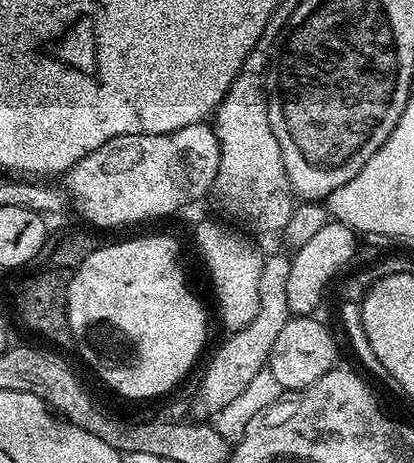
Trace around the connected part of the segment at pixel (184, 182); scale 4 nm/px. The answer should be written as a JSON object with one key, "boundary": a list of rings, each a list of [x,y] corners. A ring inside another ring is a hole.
{"boundary":[[[207,121],[195,122],[169,134],[119,134],[71,166],[63,175],[62,186],[71,205],[72,202],[76,205],[77,212],[89,222],[85,222],[89,227],[112,230],[115,226],[132,226],[135,222],[164,218],[198,201],[204,193],[208,194],[218,176],[219,154],[219,138]]]}

